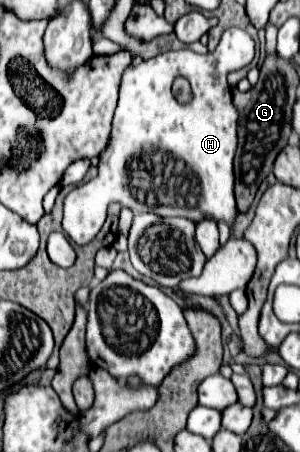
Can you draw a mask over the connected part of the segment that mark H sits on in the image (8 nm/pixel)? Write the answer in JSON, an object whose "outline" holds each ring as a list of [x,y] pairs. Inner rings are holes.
{"outline":[[[228,28],[222,34],[220,44],[226,48],[218,54],[210,52],[200,56],[188,48],[168,50],[166,54],[158,54],[124,72],[118,108],[112,120],[112,138],[100,154],[98,176],[76,186],[64,200],[62,228],[72,242],[88,244],[100,232],[112,198],[132,198],[132,194],[138,202],[122,202],[132,210],[142,208],[140,202],[148,202],[148,206],[152,206],[148,212],[158,216],[182,216],[192,222],[212,218],[234,226],[238,216],[234,196],[238,114],[232,104],[226,74],[244,68],[254,58],[254,40],[240,28]],[[176,76],[184,76],[192,84],[194,98],[188,104],[180,104],[172,96],[170,88]],[[176,146],[178,154],[172,156],[172,148]],[[150,152],[168,154],[168,160],[152,154],[148,156],[152,160],[152,170],[136,170],[134,166],[130,190],[130,162]],[[166,184],[172,184],[172,188],[166,188]]]}

